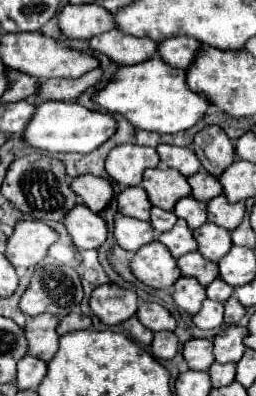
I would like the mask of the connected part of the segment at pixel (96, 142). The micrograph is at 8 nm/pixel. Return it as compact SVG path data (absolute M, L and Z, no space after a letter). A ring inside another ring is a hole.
M43 102L37 106L33 120L25 130L25 140L33 148L49 152L77 152L87 154L107 142L117 130L117 120L107 112L87 110L77 102Z

